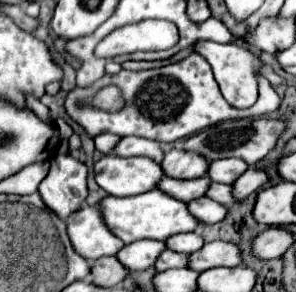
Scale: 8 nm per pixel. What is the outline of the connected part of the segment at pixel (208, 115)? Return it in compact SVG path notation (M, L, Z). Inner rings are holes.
M192 52L182 62L168 64L168 66L154 68L154 70L140 70L140 72L120 70L118 74L104 74L100 80L96 80L96 84L90 84L88 88L76 86L74 90L70 90L66 96L66 102L64 102L68 116L76 124L80 124L90 138L104 134L104 132L112 132L118 136L142 136L142 138L160 140L160 142L182 140L186 136L192 136L192 134L196 134L212 124L224 122L224 120L268 116L268 114L276 112L278 106L280 106L278 94L274 92L270 82L264 76L260 76L260 96L258 96L256 104L246 110L232 108L224 100L220 86L216 84L216 78L212 74L210 64L196 52ZM108 84L116 84L122 88L126 104L128 104L124 110L108 114L108 112L96 112L92 108L78 106L80 100L84 100L86 96L94 96L96 90L100 90Z

